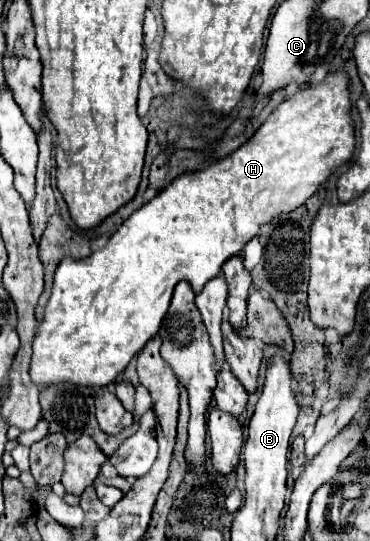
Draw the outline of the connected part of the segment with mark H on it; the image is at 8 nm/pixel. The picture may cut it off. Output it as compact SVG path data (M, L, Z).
M330 73L316 87L298 91L278 105L240 149L202 171L176 177L150 203L134 211L110 237L106 247L84 259L64 257L56 269L52 295L34 337L34 355L30 361L32 383L40 389L60 383L94 389L112 385L130 359L158 333L178 281L190 281L194 293L198 293L208 279L220 273L224 261L240 253L258 235L262 223L294 211L314 195L330 173L352 157L354 147L348 79L344 73Z

